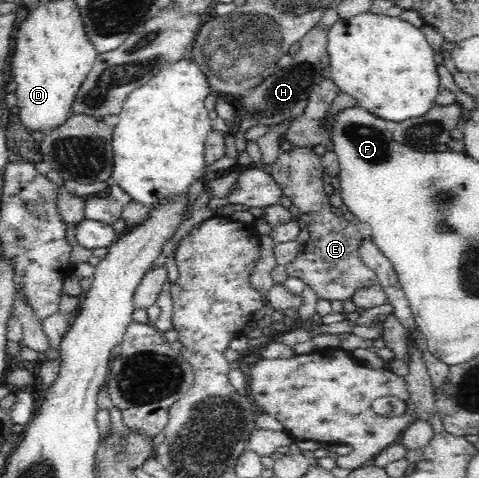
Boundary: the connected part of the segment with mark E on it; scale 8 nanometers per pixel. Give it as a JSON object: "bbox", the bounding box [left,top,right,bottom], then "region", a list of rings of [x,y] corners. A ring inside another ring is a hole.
{"bbox":[265,147,378,300],"region":[[[293,147],[290,151],[282,151],[279,158],[265,169],[276,180],[276,183],[281,187],[285,197],[290,198],[292,209],[297,212],[297,216],[306,224],[306,230],[310,234],[309,240],[302,245],[290,263],[285,265],[285,274],[287,276],[295,276],[299,280],[303,280],[309,288],[313,288],[313,292],[319,298],[325,300],[349,300],[357,290],[373,286],[378,282],[375,271],[371,270],[363,262],[361,255],[361,246],[363,236],[359,228],[355,225],[356,221],[346,220],[342,214],[338,214],[335,206],[329,201],[329,196],[323,191],[323,167],[322,156],[317,155],[313,151],[313,147]]]}

